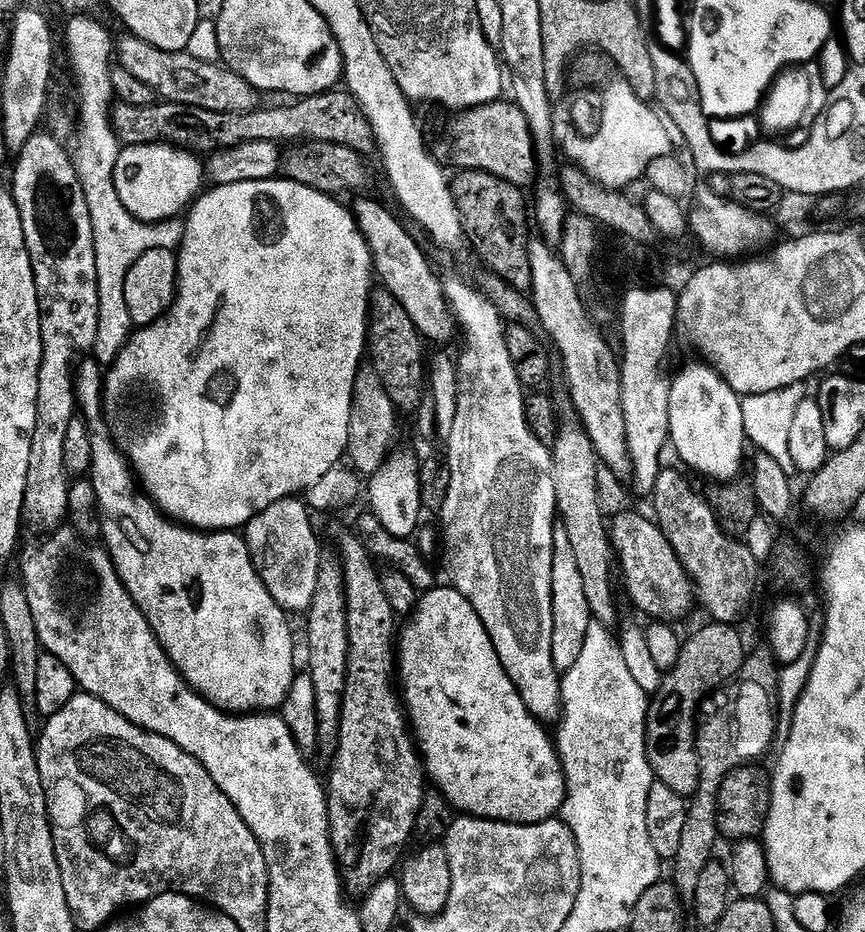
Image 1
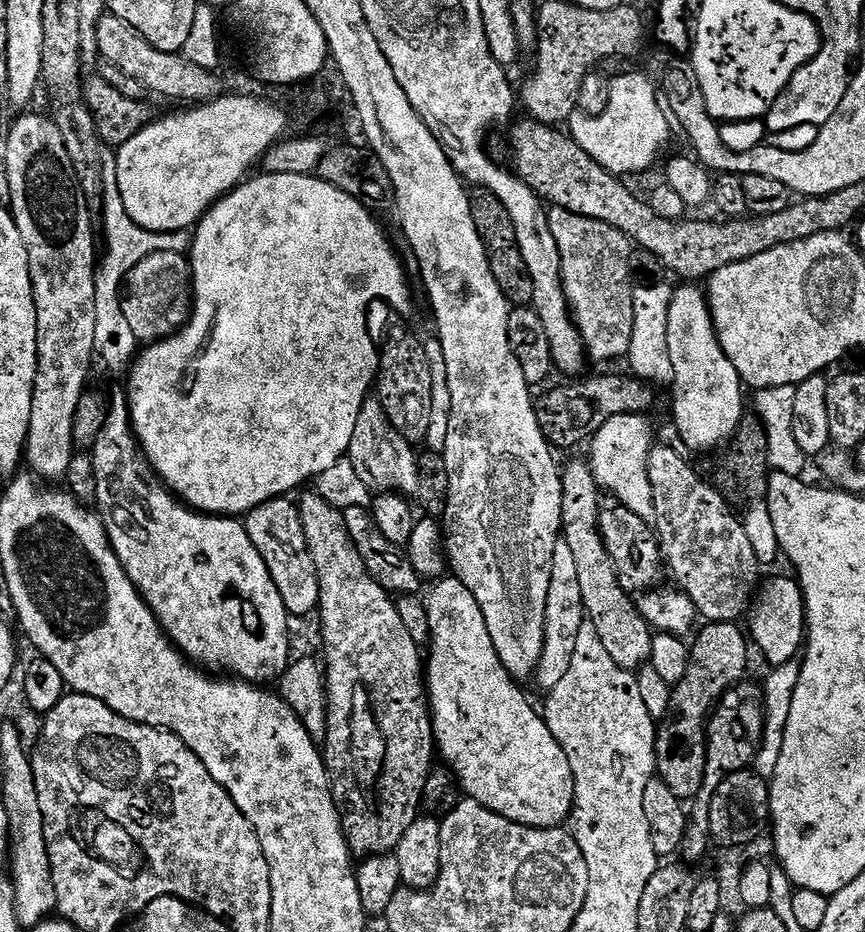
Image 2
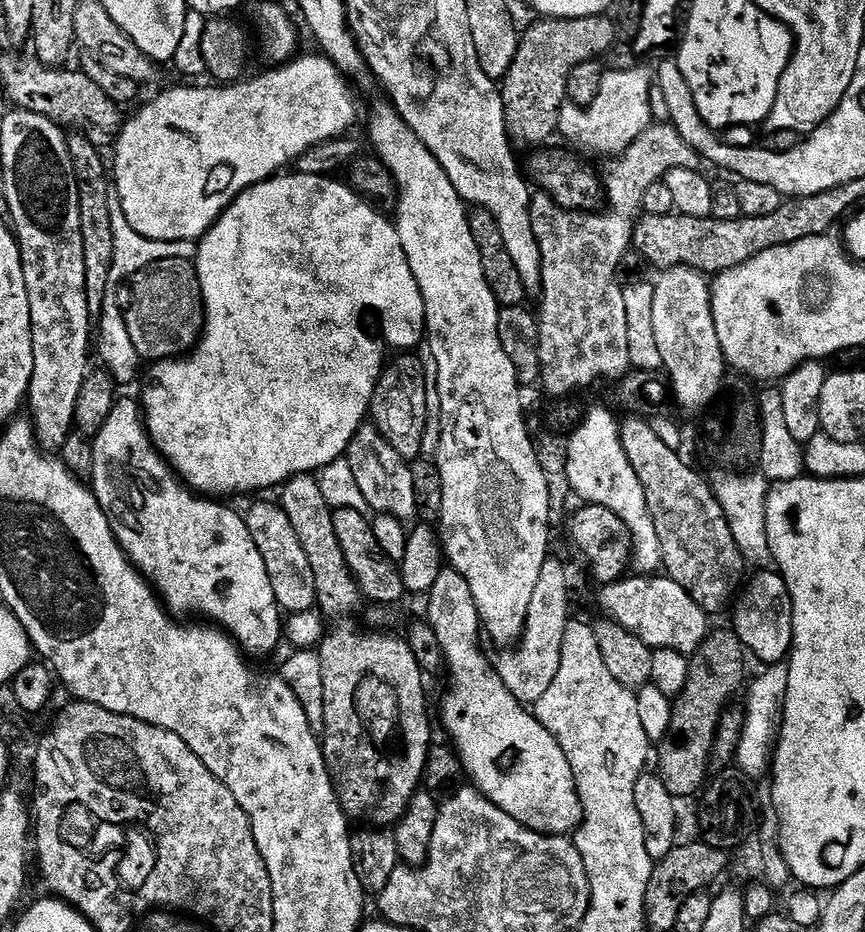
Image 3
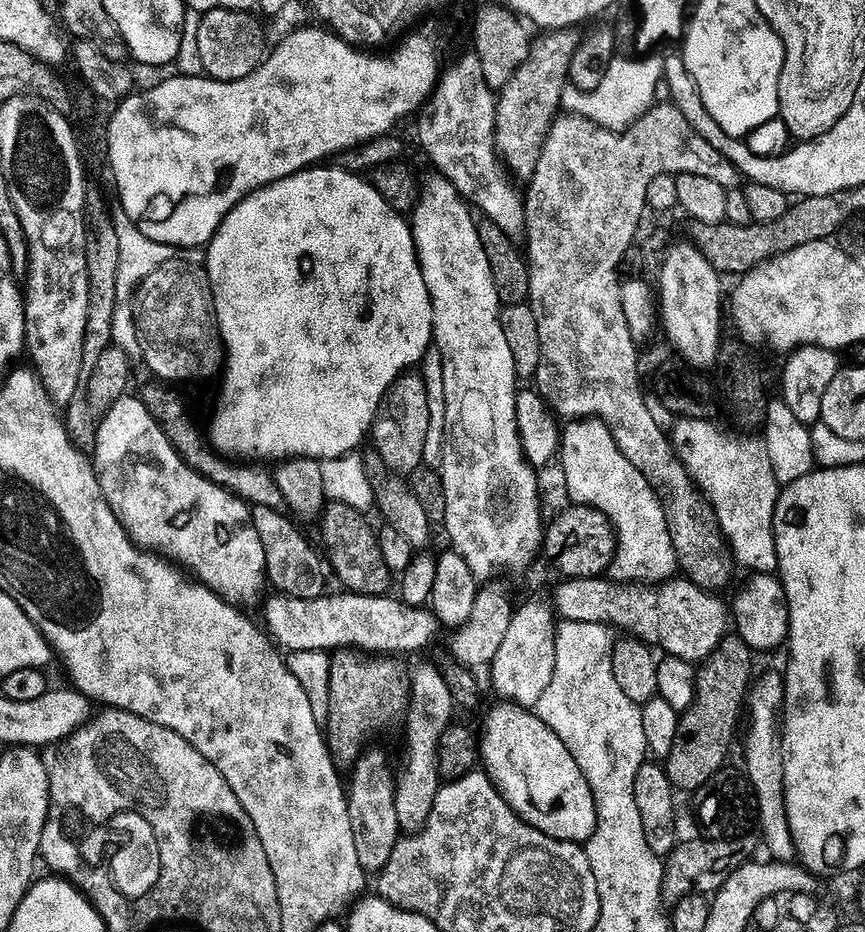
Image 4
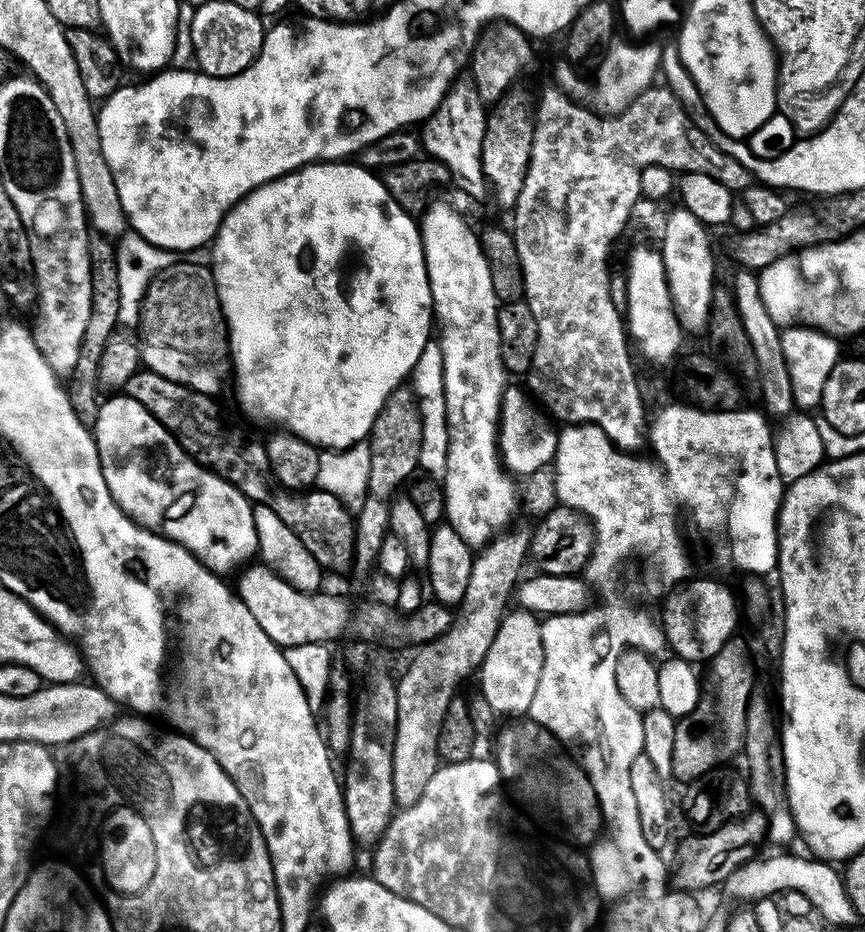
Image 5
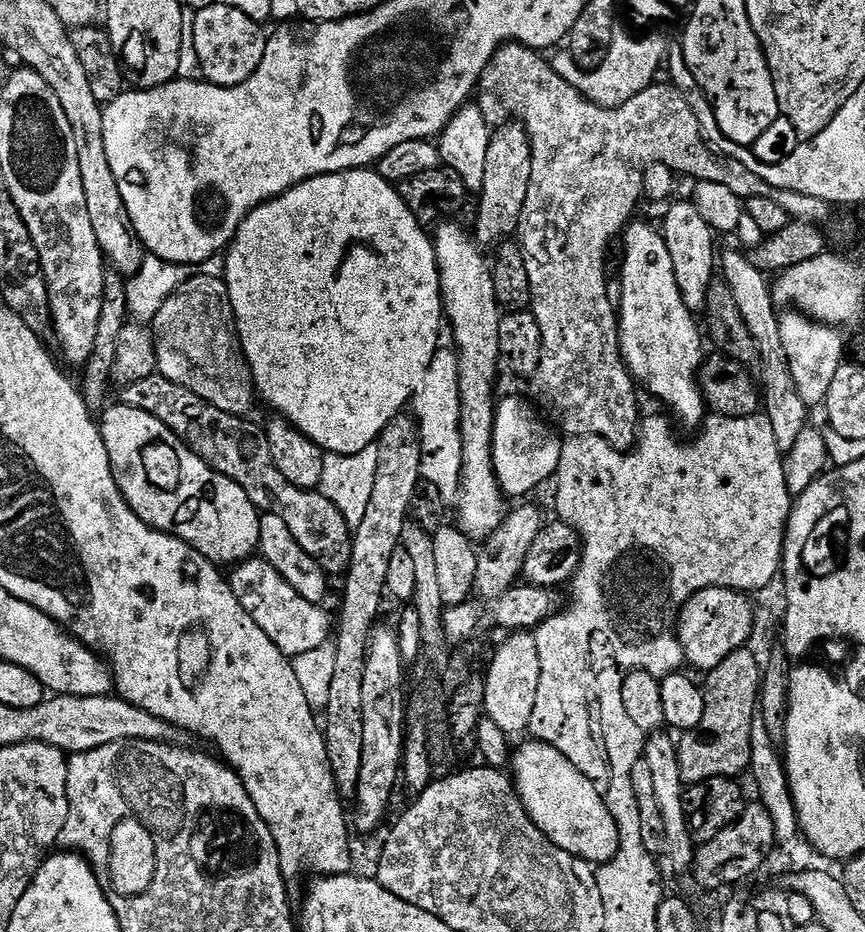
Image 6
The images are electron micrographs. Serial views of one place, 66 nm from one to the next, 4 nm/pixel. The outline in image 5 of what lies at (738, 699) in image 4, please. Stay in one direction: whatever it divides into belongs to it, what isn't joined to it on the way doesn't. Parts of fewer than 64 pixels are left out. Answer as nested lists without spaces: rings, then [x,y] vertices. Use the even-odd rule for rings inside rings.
[[[739,642],[726,645],[707,665],[708,676],[703,677],[702,692],[694,714],[676,725],[672,776],[688,784],[700,780],[720,768],[742,748],[744,718],[748,710],[748,697],[758,683],[756,668],[748,648]]]

